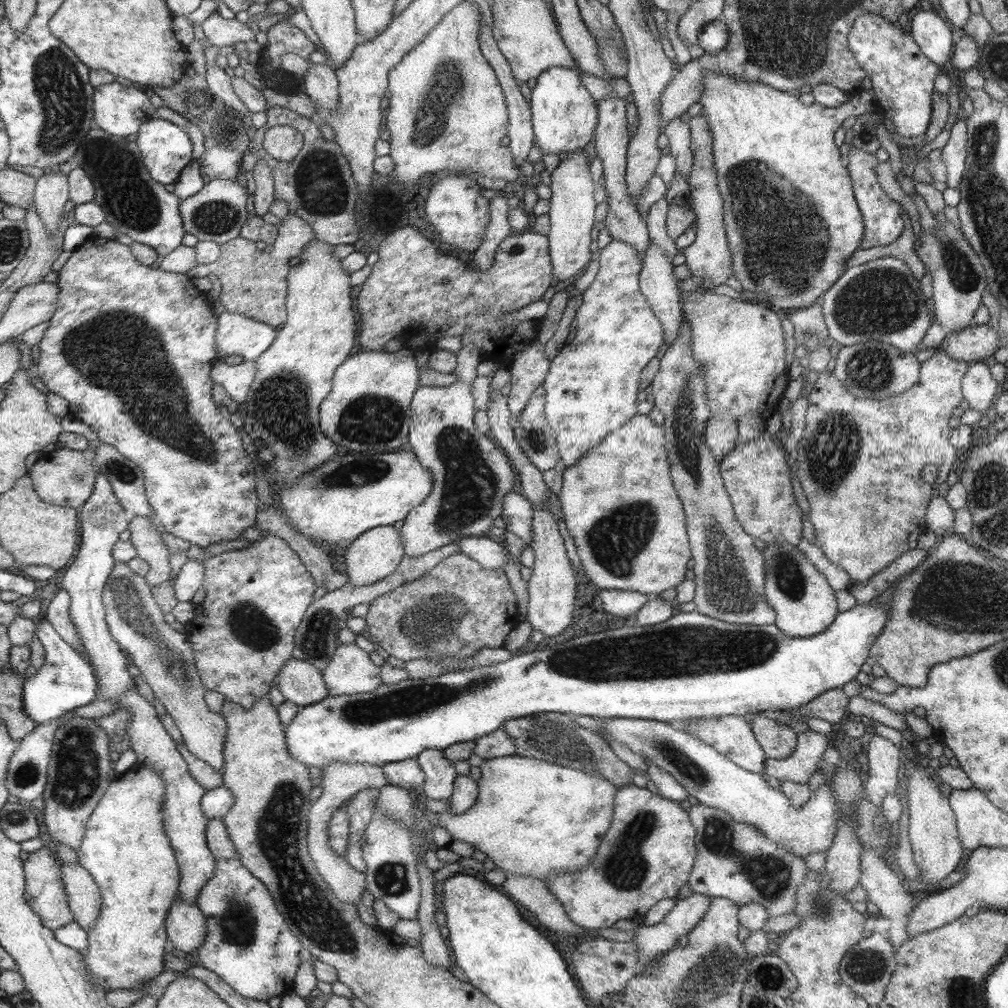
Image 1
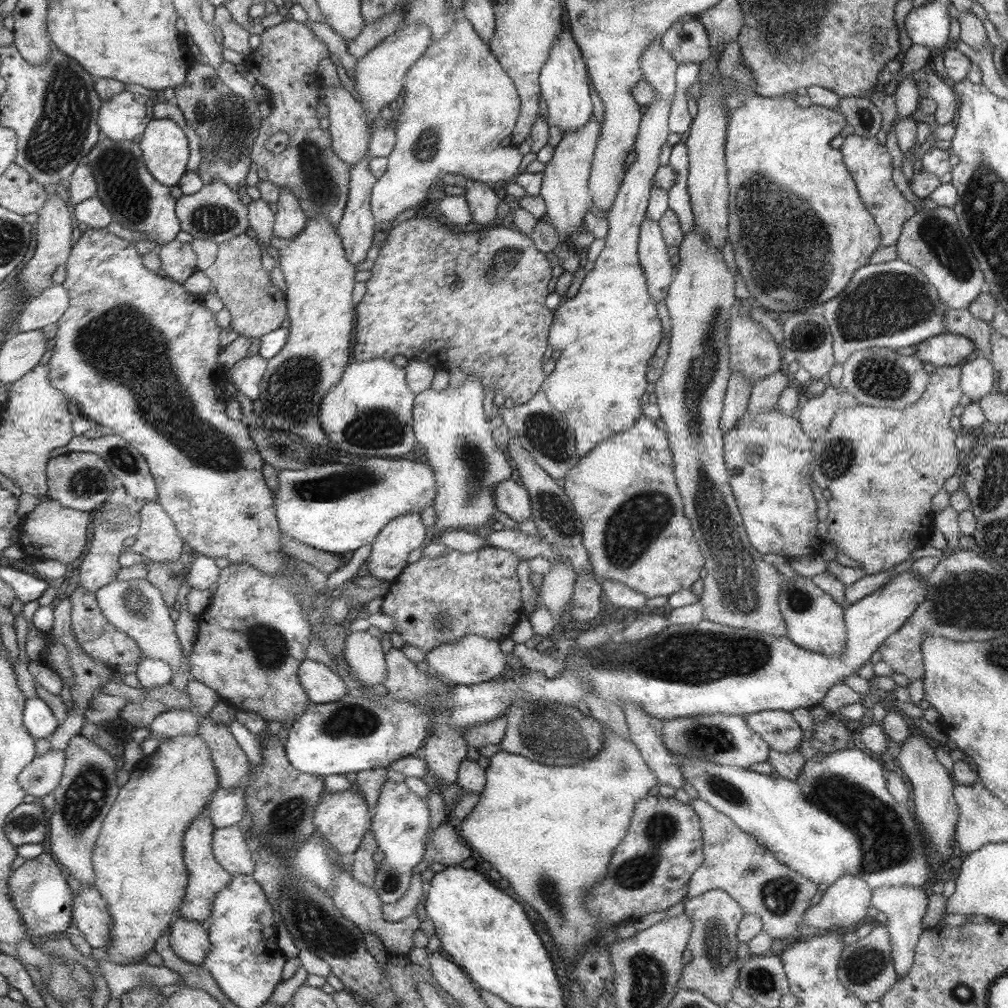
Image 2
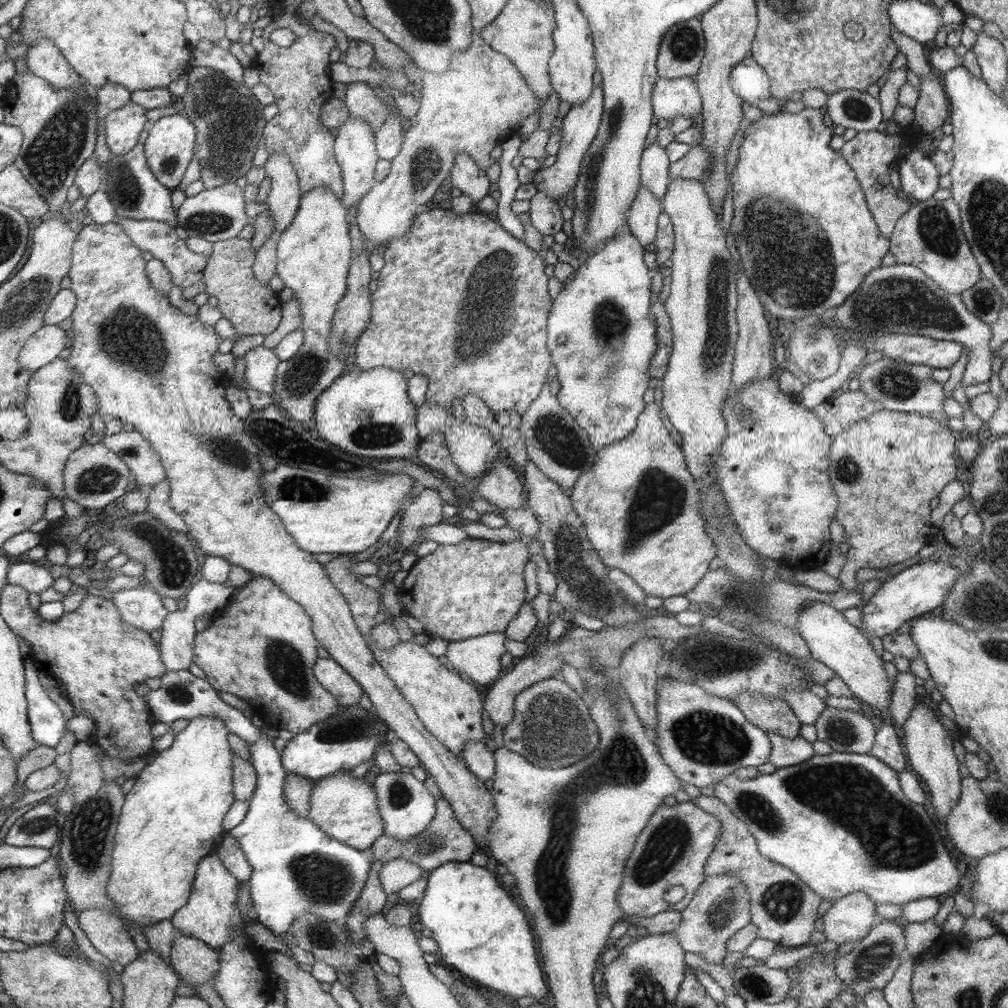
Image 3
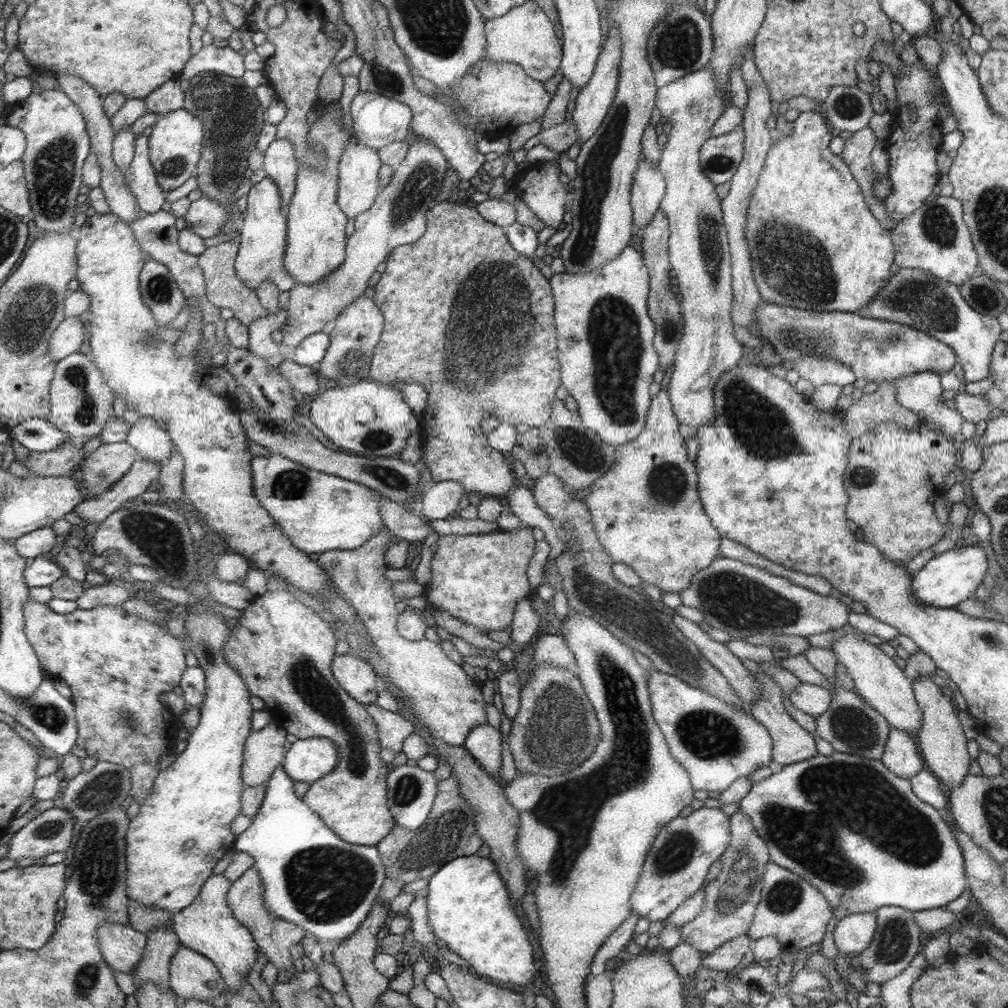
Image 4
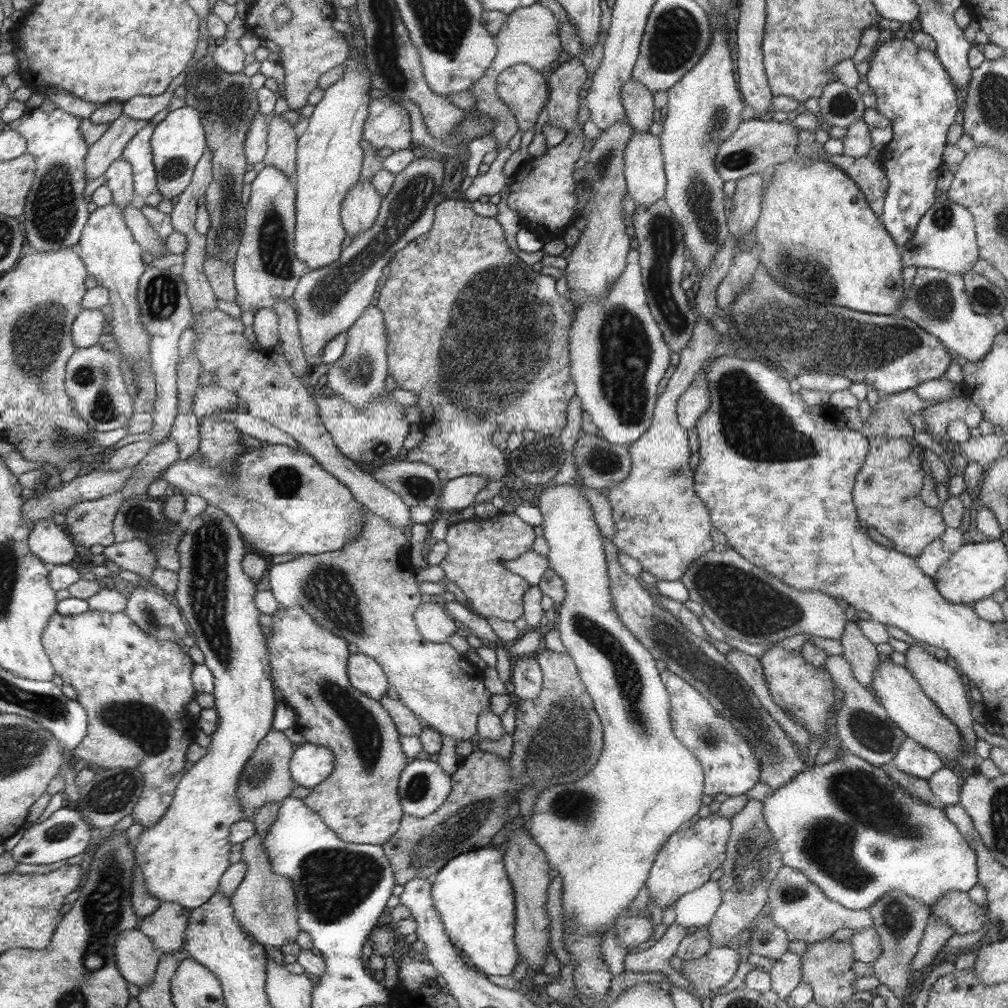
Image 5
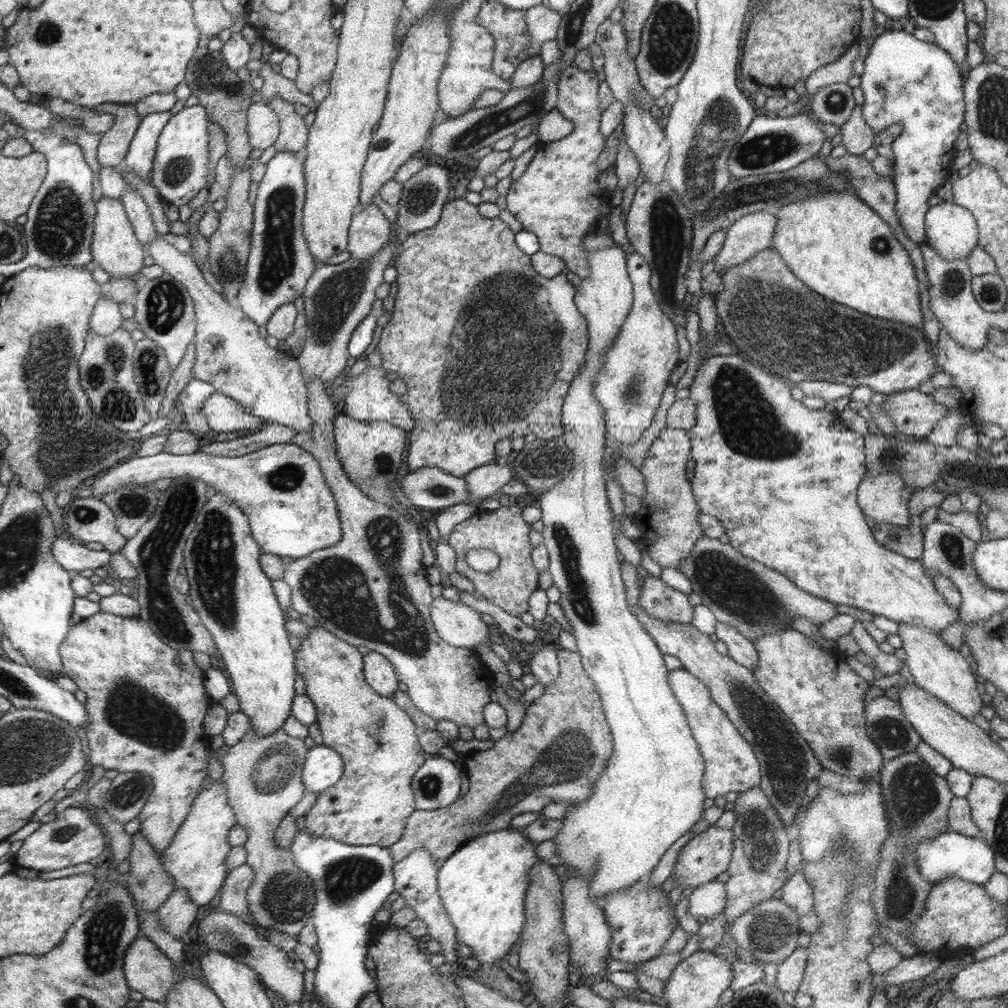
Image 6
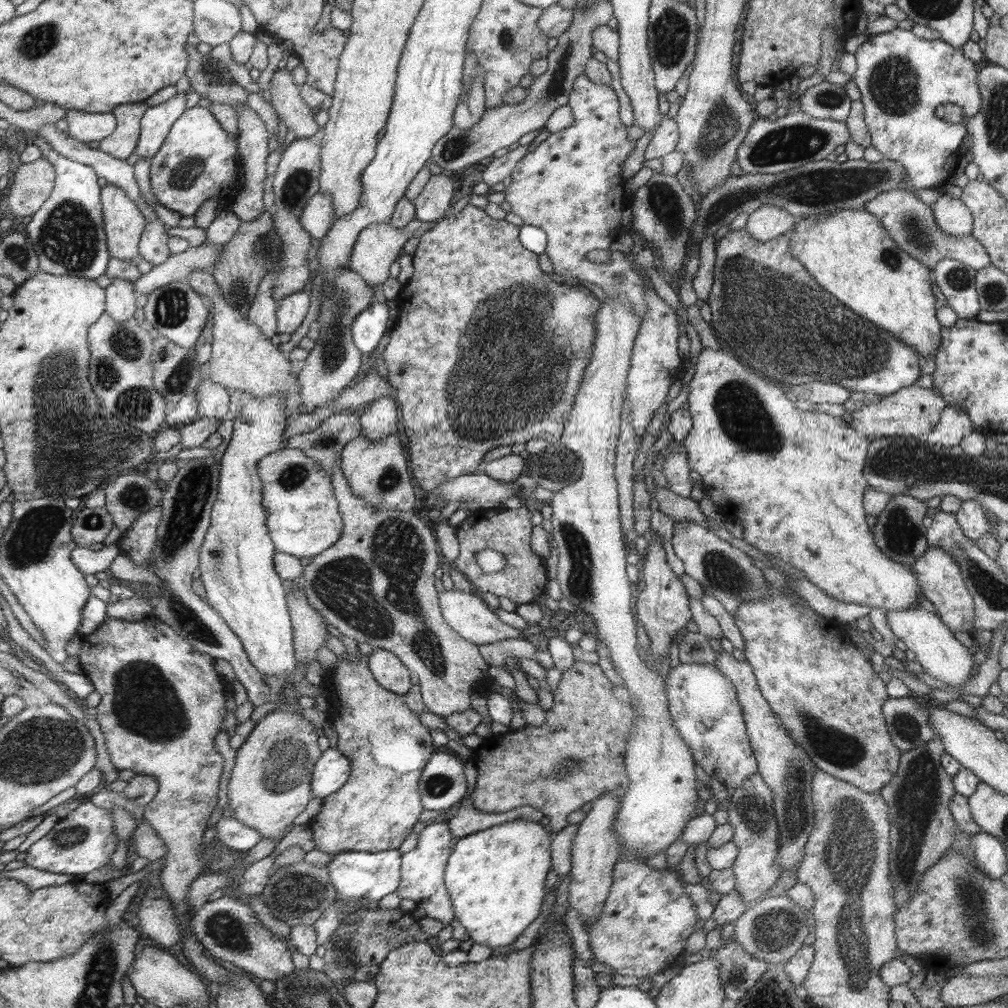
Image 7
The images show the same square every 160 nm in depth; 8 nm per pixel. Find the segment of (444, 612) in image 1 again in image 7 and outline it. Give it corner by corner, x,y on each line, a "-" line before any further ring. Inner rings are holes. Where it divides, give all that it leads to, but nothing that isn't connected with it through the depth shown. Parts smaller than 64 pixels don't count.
501,506
478,509
471,511
470,515
456,527
459,550
453,561
455,569
467,578
478,593
487,591
498,597
506,596
511,602
515,602
516,606
532,603
543,594
547,582
546,565
530,548
529,537
533,528
532,524
529,524
530,513
525,507
516,510
504,509
-
485,549
493,549
503,555
506,563
503,570
491,574
483,573
475,562
475,555

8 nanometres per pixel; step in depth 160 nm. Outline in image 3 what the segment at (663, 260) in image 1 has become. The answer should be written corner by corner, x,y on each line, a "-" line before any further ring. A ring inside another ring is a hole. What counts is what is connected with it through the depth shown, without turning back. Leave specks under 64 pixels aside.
640,186
635,200
626,217
626,225
636,237
642,247
649,248
646,255
649,256
651,244
656,238
656,222
662,211
660,200
644,186

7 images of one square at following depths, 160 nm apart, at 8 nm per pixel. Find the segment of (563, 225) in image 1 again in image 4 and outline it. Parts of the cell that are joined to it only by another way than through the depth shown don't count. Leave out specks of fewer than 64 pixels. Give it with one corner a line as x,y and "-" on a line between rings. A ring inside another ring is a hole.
609,30
605,38
604,49
601,50
600,60
587,85
579,90
575,98
575,107
570,111
570,118
576,124
579,142
587,140
600,128
599,124
612,106
613,98
616,97
617,82
619,82
621,59
621,38
615,30

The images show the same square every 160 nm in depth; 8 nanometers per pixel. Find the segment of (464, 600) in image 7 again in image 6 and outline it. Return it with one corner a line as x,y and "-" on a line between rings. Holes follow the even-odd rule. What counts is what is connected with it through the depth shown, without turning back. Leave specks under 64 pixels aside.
441,595
432,601
429,614
437,635
449,646
475,649
489,639
489,625
470,606

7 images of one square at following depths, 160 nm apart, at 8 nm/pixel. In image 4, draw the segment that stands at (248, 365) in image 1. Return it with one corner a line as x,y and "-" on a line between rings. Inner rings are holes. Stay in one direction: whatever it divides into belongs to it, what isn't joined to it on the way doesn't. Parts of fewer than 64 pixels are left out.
282,309
275,314
267,314
259,320
252,322
248,327
248,347
253,354
265,359
273,368
279,366
283,360
278,354
277,346
271,339
271,332
281,329
285,322
285,311

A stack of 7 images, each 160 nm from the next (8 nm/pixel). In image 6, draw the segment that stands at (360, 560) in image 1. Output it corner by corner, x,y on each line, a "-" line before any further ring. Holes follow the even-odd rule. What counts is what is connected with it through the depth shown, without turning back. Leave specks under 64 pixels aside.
489,463
470,470
465,476
468,491
474,500
497,497
499,490
513,478
512,468
505,463

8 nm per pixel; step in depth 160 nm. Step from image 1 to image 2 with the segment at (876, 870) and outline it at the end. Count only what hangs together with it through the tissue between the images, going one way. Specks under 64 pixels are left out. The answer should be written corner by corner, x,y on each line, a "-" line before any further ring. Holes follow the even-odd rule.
880,886
871,892
870,906
880,912
879,921
884,924
891,939
895,972
903,979
913,964
914,948
922,933
920,924
928,903
928,890
912,886

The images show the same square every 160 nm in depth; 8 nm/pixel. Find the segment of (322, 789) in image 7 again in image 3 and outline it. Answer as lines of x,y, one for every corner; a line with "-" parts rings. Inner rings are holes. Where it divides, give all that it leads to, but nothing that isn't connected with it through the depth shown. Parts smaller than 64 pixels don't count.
351,705
341,707
340,712
310,726
309,730
295,734
288,741
281,743
281,762
289,774
300,775
317,782
331,777
341,769
350,770
371,758
376,746
387,736
388,727
373,713
363,707

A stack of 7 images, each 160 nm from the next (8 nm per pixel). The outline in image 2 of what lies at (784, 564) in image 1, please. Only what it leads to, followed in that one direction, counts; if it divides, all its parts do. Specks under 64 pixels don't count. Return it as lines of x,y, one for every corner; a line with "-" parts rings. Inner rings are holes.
795,574
795,579
781,582
779,594
780,613
785,621
785,637
811,652
828,656
840,656
845,649
847,632
843,626
843,610
831,600
831,595
825,594
812,579

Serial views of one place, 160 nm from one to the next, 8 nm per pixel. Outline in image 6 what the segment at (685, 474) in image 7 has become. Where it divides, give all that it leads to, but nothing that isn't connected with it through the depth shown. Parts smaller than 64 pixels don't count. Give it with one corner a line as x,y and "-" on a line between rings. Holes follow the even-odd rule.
665,426
651,443
639,471
644,476
646,492
639,497
639,511
631,517
640,531
635,542
638,549
646,552
661,569
679,568
696,542
703,537
703,529
697,523
700,508
695,506
692,486
685,480
687,458
690,458
687,436
683,436
681,429

